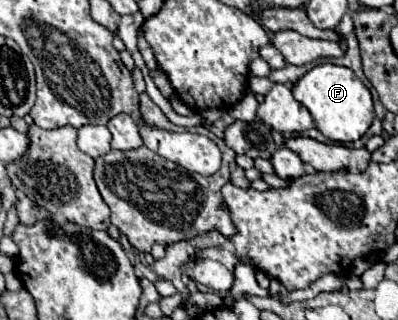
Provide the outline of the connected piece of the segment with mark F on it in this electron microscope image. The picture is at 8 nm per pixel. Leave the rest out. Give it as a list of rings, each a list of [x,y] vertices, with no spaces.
[[[319,64],[311,68],[295,86],[293,96],[307,106],[315,120],[315,128],[333,142],[359,140],[373,122],[373,100],[367,86],[355,76],[351,68],[337,64]]]

